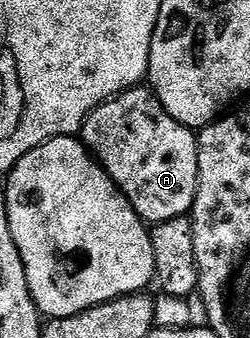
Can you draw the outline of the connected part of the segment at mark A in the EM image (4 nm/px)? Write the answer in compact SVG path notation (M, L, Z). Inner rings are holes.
M137 86L128 88L125 92L119 92L110 100L105 100L102 106L98 106L86 118L82 129L82 139L84 145L87 146L89 152L99 160L100 164L108 171L108 176L112 179L120 191L124 193L125 198L130 202L130 206L134 206L134 210L144 221L145 225L155 226L158 224L165 224L171 220L183 220L189 215L196 201L196 191L198 190L198 146L196 141L198 139L197 133L193 129L187 128L182 122L178 122L174 118L170 118L170 114L166 110L166 106L162 106L162 102L157 98L156 93L148 86Z

